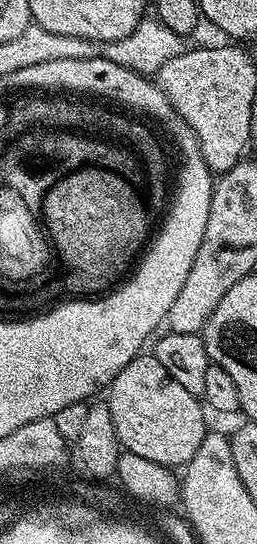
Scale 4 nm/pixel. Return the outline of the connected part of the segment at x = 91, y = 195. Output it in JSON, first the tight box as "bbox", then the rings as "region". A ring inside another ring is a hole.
{"bbox":[46,171,151,291],"region":[[[80,171],[80,175],[65,180],[49,196],[46,211],[54,238],[57,239],[58,247],[61,247],[61,254],[65,256],[66,263],[69,263],[71,272],[69,278],[60,276],[59,283],[73,290],[93,291],[93,287],[124,280],[151,238],[145,232],[145,211],[141,211],[136,196],[119,179],[113,175],[101,174],[101,171]]]}

